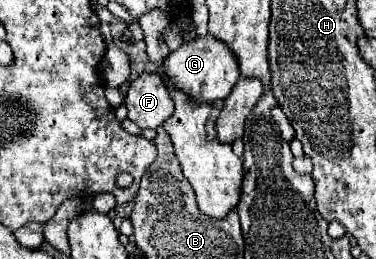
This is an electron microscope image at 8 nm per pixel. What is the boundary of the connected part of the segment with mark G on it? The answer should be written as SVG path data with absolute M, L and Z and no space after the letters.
M208 34L204 38L184 42L176 52L170 52L170 56L162 62L162 76L166 80L166 86L184 92L192 102L212 104L216 100L224 100L230 94L232 86L238 80L238 64L234 54Z

